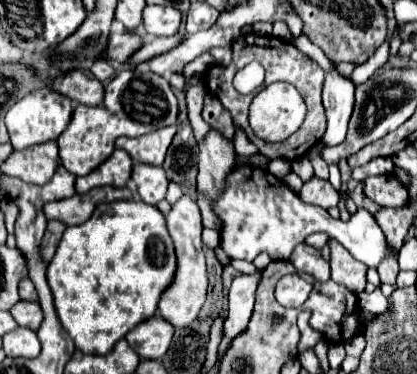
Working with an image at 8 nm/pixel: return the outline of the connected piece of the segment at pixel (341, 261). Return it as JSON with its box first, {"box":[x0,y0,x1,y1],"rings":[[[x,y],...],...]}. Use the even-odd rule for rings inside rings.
{"box":[327,238,367,294],"rings":[[[333,238],[327,240],[327,246],[331,250],[331,280],[347,286],[353,294],[361,294],[365,290],[367,266],[351,258],[351,254],[347,254],[347,250],[339,246],[339,242],[335,242]]]}

